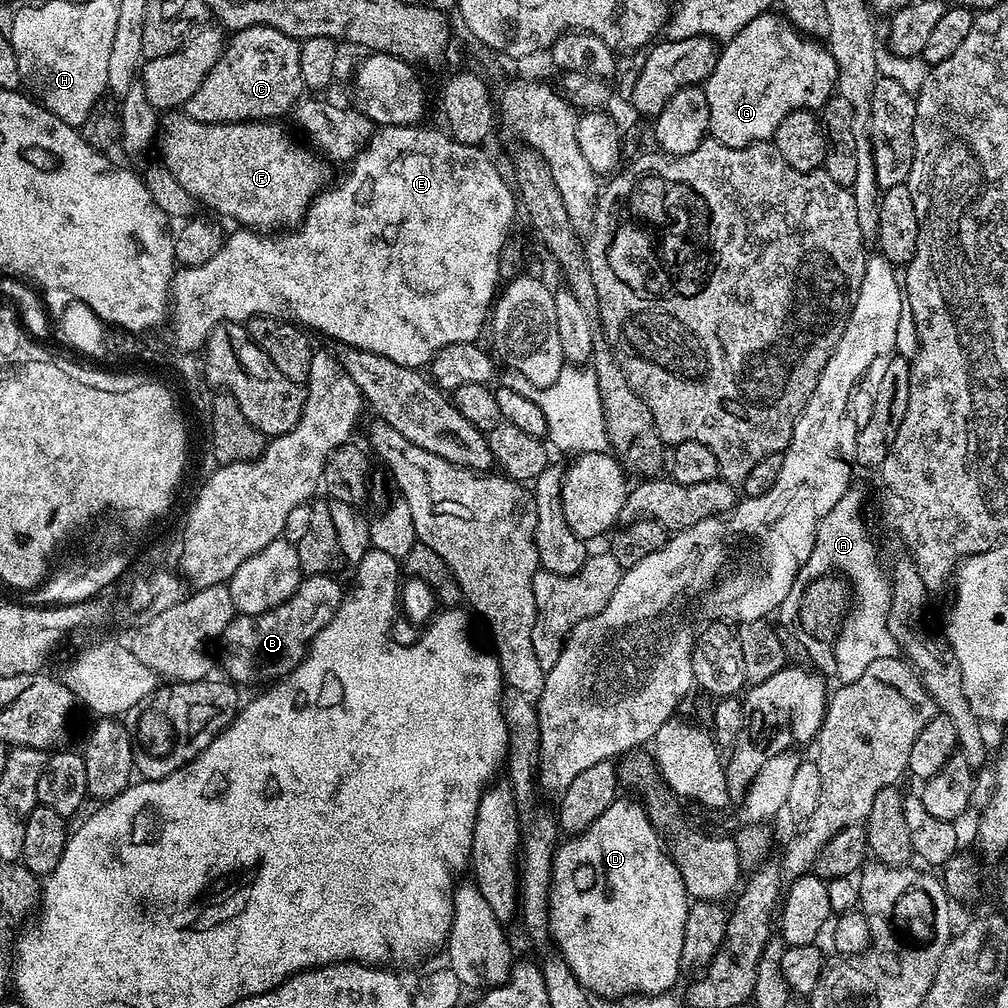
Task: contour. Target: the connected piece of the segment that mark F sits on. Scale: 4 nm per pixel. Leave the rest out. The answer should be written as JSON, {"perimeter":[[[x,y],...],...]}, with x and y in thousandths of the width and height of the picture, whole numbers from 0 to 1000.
{"perimeter":[[[175,109],[170,113],[164,114],[161,119],[161,126],[157,132],[157,147],[159,143],[159,155],[163,166],[169,169],[169,173],[173,173],[173,177],[177,177],[177,185],[181,185],[181,188],[185,188],[195,199],[198,198],[206,206],[211,206],[218,214],[227,214],[230,218],[235,218],[235,223],[241,224],[246,228],[257,228],[259,231],[266,232],[271,228],[269,226],[278,226],[274,228],[286,228],[291,224],[297,223],[302,217],[302,213],[306,211],[306,206],[311,198],[321,189],[325,175],[326,164],[309,146],[303,145],[301,142],[293,143],[290,135],[281,127],[281,122],[267,121],[264,119],[248,119],[241,123],[197,123],[192,117],[184,115],[182,110]]]}

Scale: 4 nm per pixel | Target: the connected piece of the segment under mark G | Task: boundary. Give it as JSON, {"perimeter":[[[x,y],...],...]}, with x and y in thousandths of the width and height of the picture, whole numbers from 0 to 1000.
{"perimeter":[[[763,10],[757,12],[748,22],[736,26],[727,39],[717,45],[710,57],[708,69],[697,84],[700,97],[704,101],[705,138],[719,143],[721,147],[738,147],[741,143],[752,143],[767,138],[772,129],[772,121],[780,113],[795,109],[816,108],[819,100],[827,94],[829,85],[829,59],[816,43],[803,38],[783,24],[777,15]]]}

